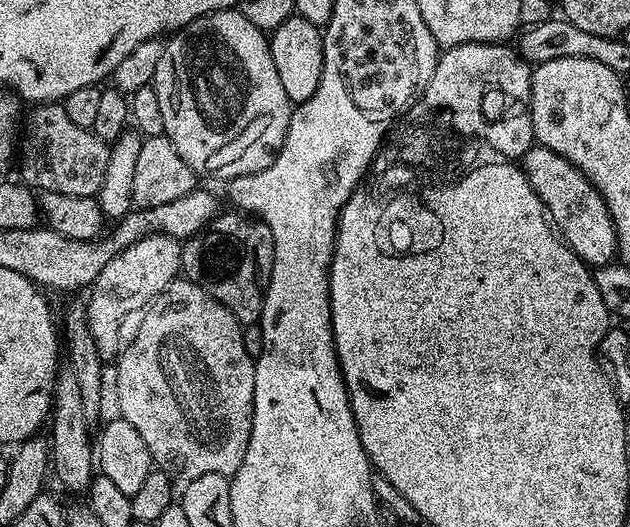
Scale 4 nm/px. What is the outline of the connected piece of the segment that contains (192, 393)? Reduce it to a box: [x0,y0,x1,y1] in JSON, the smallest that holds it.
[114,277,256,485]

